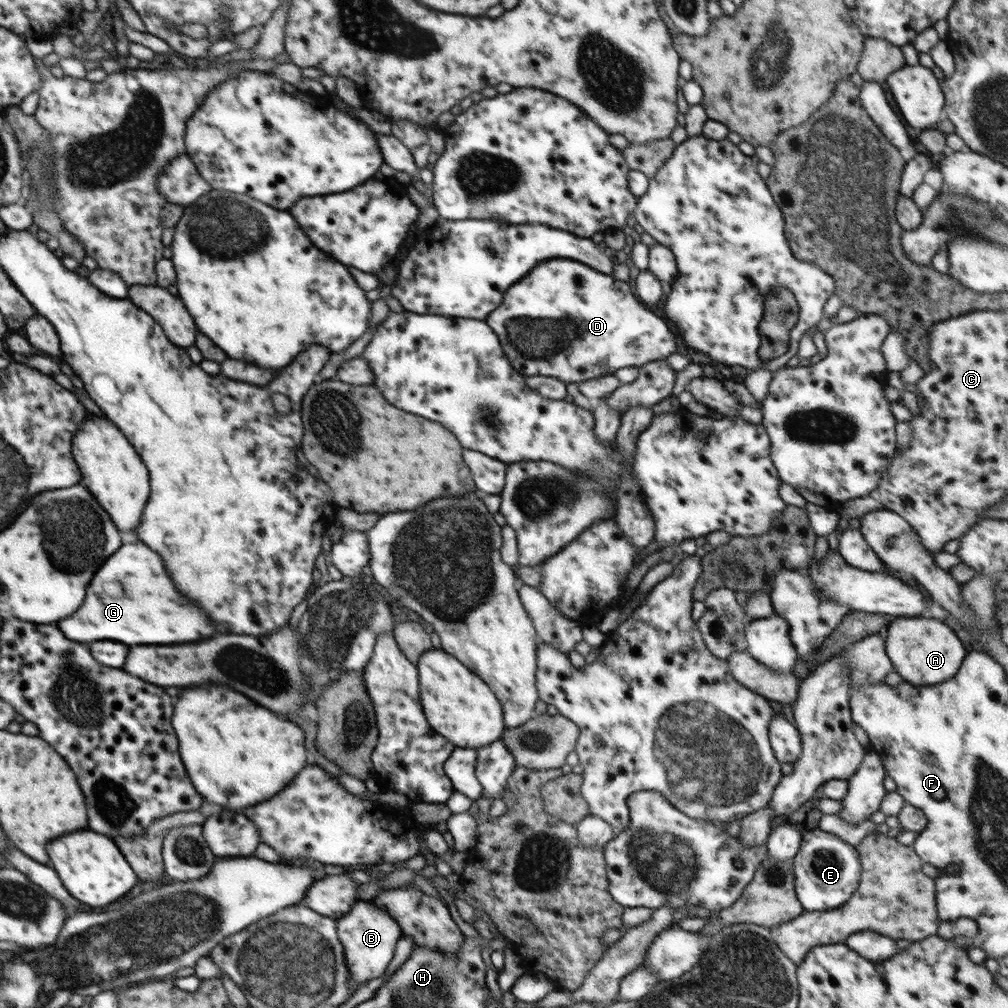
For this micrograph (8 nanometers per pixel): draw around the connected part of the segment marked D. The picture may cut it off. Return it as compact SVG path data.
M554 258L554 260L546 260L544 264L538 264L528 276L520 278L514 286L508 287L498 308L495 308L486 317L485 321L498 335L504 354L506 354L510 364L518 369L518 371L522 372L524 376L552 376L565 383L579 383L588 379L613 375L619 368L626 368L628 366L641 367L647 362L666 359L670 354L678 353L678 342L676 342L674 333L670 331L670 328L667 325L668 322L661 317L658 317L656 312L647 308L645 304L636 298L628 283L617 282L612 275L602 274L587 264L570 259L560 260L560 258Z

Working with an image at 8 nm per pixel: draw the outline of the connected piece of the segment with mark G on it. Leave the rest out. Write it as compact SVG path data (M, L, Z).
M125 541L116 553L110 555L94 574L84 604L76 614L57 625L62 634L74 642L110 638L128 646L182 644L214 636L214 626L208 622L208 616L174 588L160 556L142 542L126 544Z

